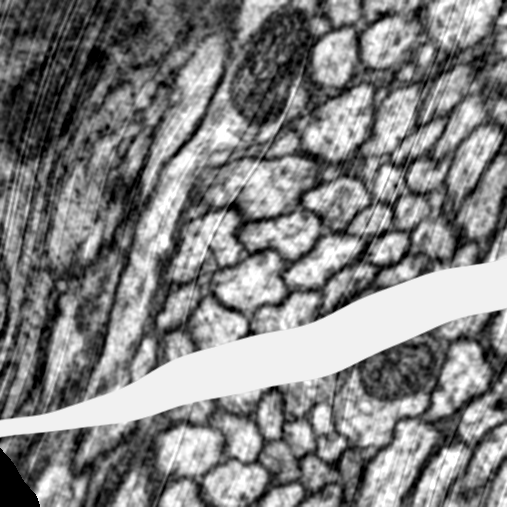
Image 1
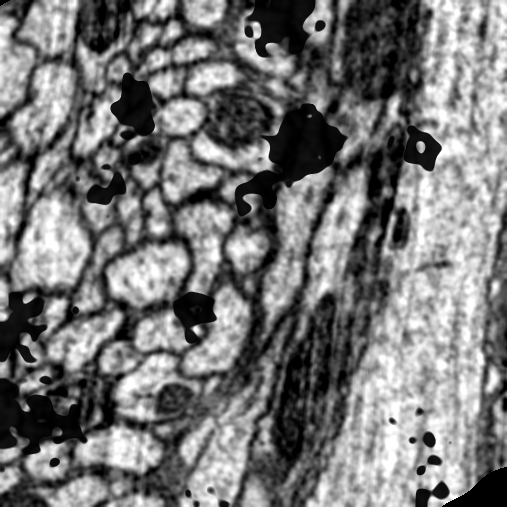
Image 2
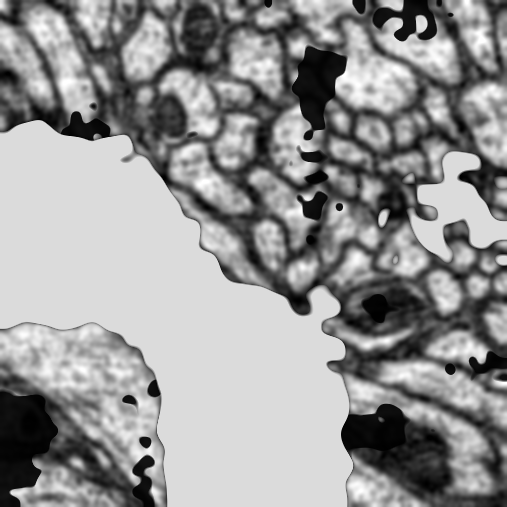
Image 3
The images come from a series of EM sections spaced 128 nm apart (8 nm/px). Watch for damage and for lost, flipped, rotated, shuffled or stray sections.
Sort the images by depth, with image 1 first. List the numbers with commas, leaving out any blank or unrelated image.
1, 2, 3

